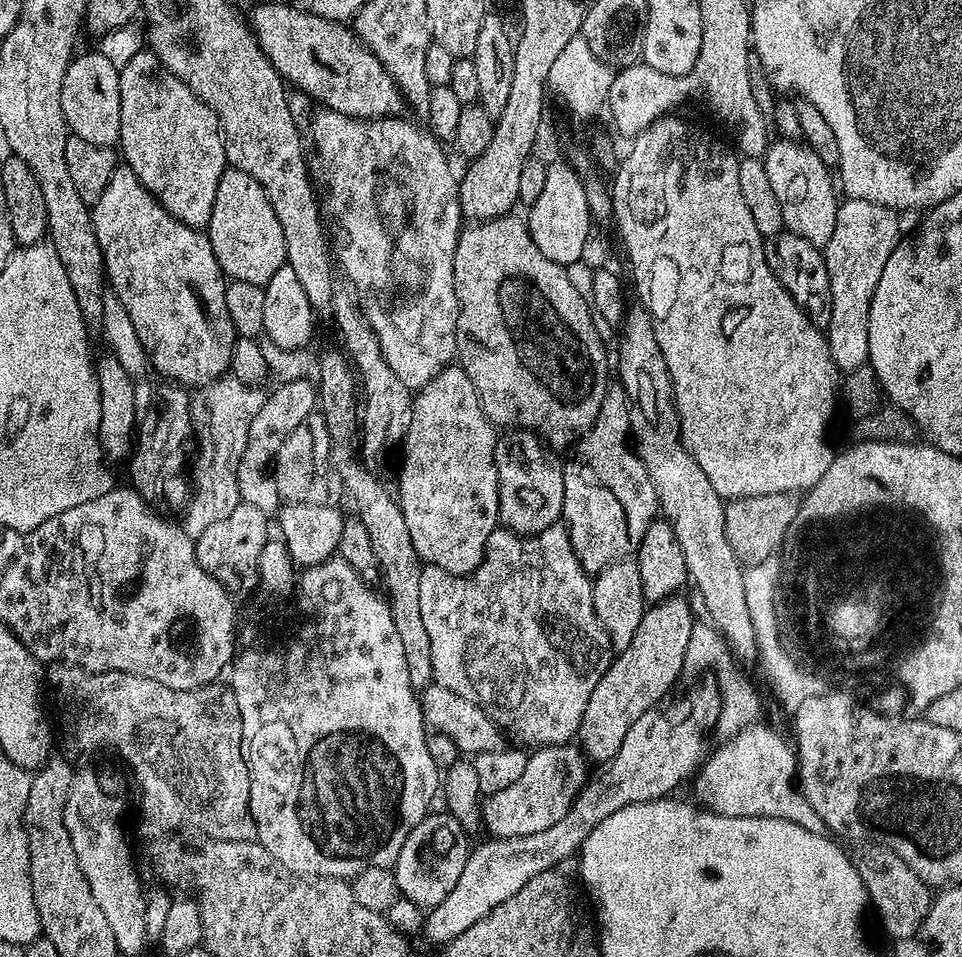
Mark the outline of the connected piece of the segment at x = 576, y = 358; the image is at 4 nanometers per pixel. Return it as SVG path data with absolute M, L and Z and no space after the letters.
M516 214L499 216L493 220L481 220L465 227L458 238L458 246L454 250L454 290L456 291L456 351L459 367L474 382L478 390L478 398L482 402L482 410L491 424L500 430L523 430L535 432L549 448L561 450L571 449L576 441L594 426L598 418L598 410L602 410L602 402L608 393L610 377L608 377L608 352L604 349L605 337L596 328L597 317L590 307L589 301L578 291L567 277L565 265L550 262L538 246L534 246L534 238L530 234L527 223Z

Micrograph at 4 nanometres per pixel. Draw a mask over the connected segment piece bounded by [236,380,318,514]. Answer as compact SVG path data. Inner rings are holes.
M311 380L286 381L265 395L262 410L258 410L258 414L254 414L254 422L250 422L250 438L246 438L246 450L242 450L236 471L243 503L269 514L279 513L282 501L274 475L276 455L278 450L282 450L282 442L286 442L286 438L290 438L298 425L317 408L318 388Z

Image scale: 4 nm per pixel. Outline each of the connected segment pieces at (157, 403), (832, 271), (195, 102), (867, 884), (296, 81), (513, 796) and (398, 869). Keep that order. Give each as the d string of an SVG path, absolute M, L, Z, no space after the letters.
M160 382L148 400L148 409L143 409L138 420L138 431L134 437L134 449L127 465L131 487L147 504L169 513L179 513L190 499L190 476L184 473L184 467L189 467L190 457L194 452L194 433L192 430L192 397L187 387L175 382Z
M862 198L853 200L845 199L837 207L834 218L834 235L830 242L823 248L826 274L830 274L830 294L832 295L832 309L830 322L826 329L830 354L834 358L837 369L847 374L858 370L863 364L868 363L870 354L870 302L874 298L874 290L878 286L878 278L882 278L882 270L886 266L886 258L894 254L900 245L902 231L897 209L887 208L878 202L866 202Z
M151 50L134 54L126 66L119 68L121 98L121 132L118 141L122 160L142 182L142 186L174 219L197 230L207 229L210 214L214 214L214 198L218 182L226 167L224 138L220 123L206 106L177 78Z
M871 842L853 848L856 849L850 852L852 865L858 870L858 878L862 878L871 911L880 915L885 930L892 935L891 939L898 941L911 936L919 937L920 927L934 899L933 889L924 884L922 878L910 870L910 866L906 866L906 862L902 862L894 850Z
M260 4L252 12L250 27L256 40L260 43L260 49L266 54L266 58L270 61L270 63L272 63L277 74L279 74L284 81L291 85L293 89L307 94L307 96L315 101L317 105L334 110L338 114L357 116L363 120L378 120L381 116L395 116L401 111L399 109L400 104L402 105L402 93L400 88L396 84L395 80L392 79L392 76L387 72L387 70L384 69L382 62L378 62L378 58L370 51L370 49L365 48L364 43L361 42L359 36L356 35L355 31L353 31L347 23L339 20L327 20L318 14L305 10L303 7L297 6L297 8L295 8L292 4Z
M575 743L537 747L528 757L522 778L511 786L491 793L483 801L482 824L486 832L488 828L487 835L497 840L522 838L526 834L538 834L538 830L546 830L554 826L554 822L566 818L570 806L586 783L589 775L587 767L586 757Z
M440 810L437 816L425 816L414 830L410 830L410 838L406 838L394 865L400 895L410 898L410 902L425 910L438 906L438 902L454 890L454 882L458 882L462 866L466 866L470 851L468 840L469 833L464 832L460 823L447 811Z

